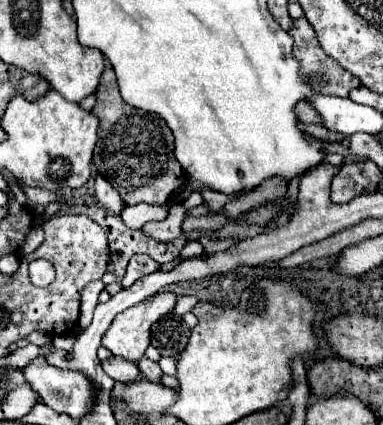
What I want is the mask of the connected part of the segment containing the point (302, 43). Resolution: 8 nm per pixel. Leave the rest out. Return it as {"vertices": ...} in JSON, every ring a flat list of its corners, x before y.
{"vertices":[[306,18,294,20,294,26,288,32,294,38,294,56,300,60,300,68,304,80,318,90,320,94,332,96,348,96,350,90,360,86,360,80,340,64,336,64,328,54,324,54,322,46,316,42,316,34]]}

